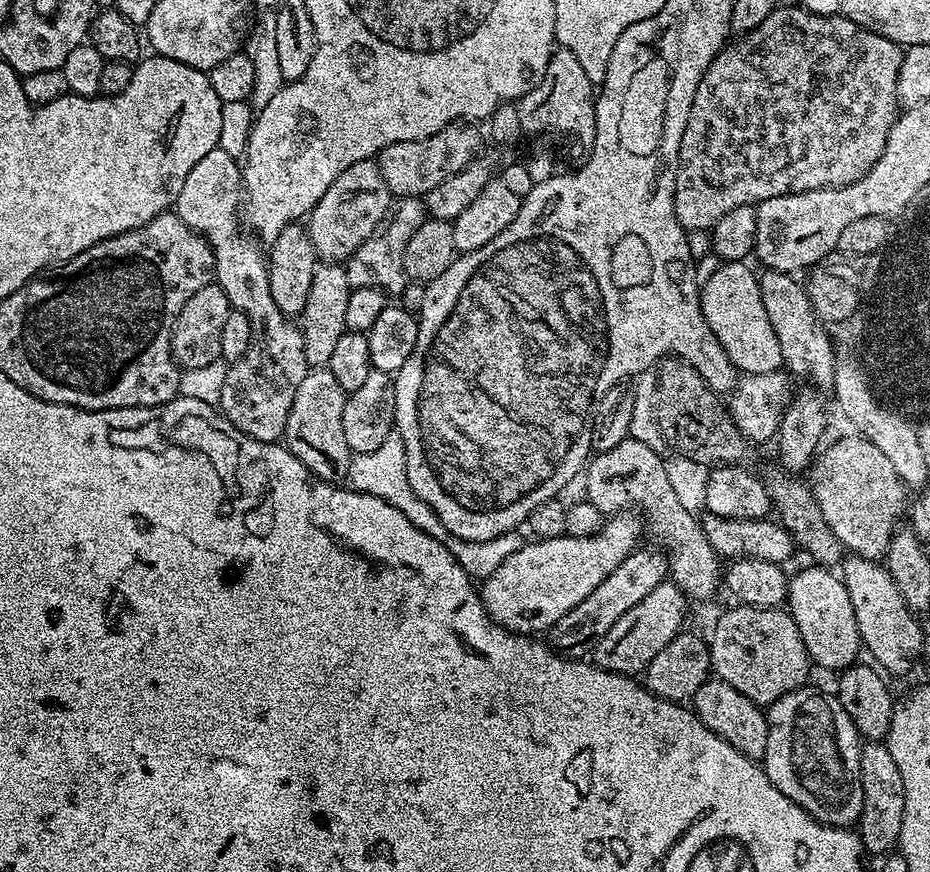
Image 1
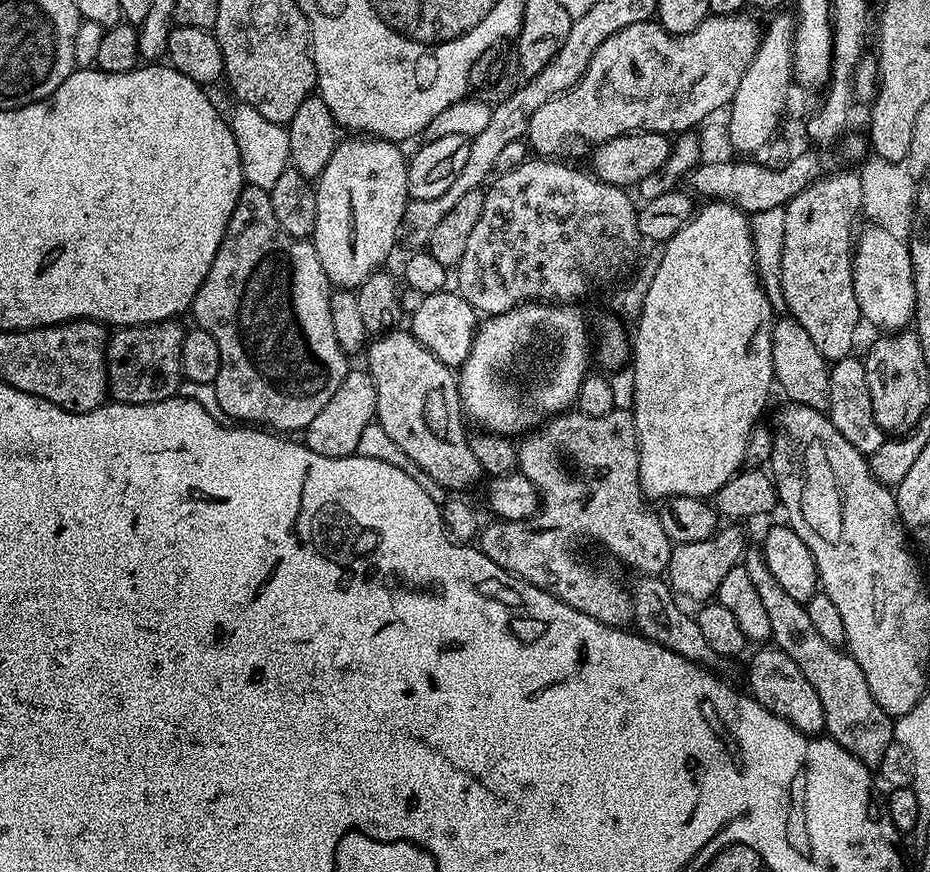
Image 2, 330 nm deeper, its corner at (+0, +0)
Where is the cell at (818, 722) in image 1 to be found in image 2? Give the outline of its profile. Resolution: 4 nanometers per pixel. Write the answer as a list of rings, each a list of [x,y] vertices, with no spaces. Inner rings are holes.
[[[760,646],[752,656],[752,661],[748,664],[748,688],[747,691],[766,710],[778,714],[790,726],[794,726],[798,731],[805,734],[820,734],[824,732],[824,711],[822,701],[818,699],[818,693],[814,686],[810,686],[810,681],[806,679],[806,674],[798,670],[794,658],[786,654],[781,648],[775,646]]]

